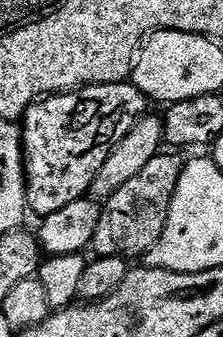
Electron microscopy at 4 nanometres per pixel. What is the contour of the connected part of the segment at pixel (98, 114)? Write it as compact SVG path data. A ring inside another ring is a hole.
M63 93L48 95L32 105L21 120L27 206L36 217L57 213L57 209L84 198L97 169L105 165L105 157L123 137L111 123L111 115L103 115L103 107L59 107L59 103L63 103Z

